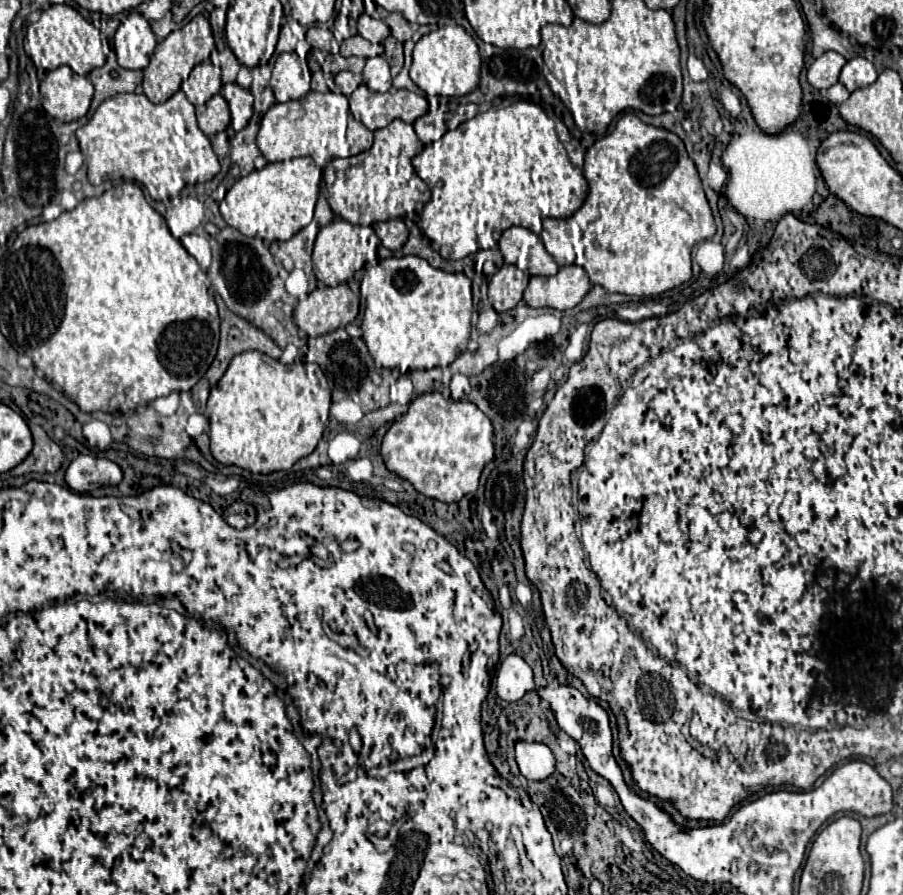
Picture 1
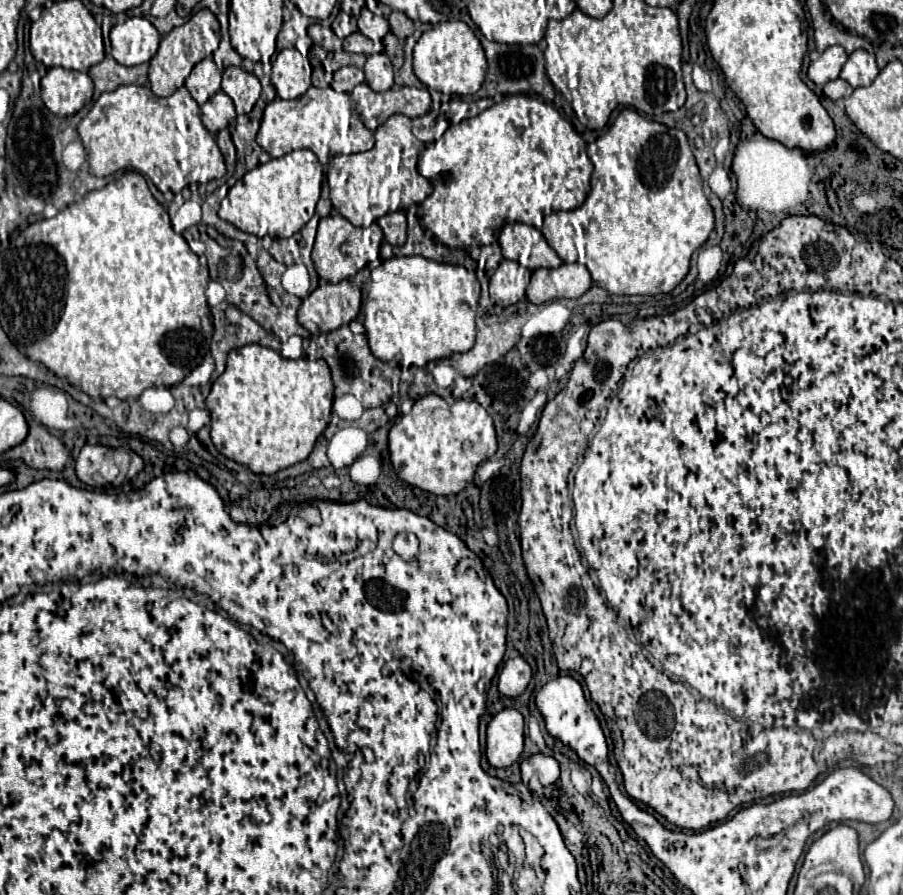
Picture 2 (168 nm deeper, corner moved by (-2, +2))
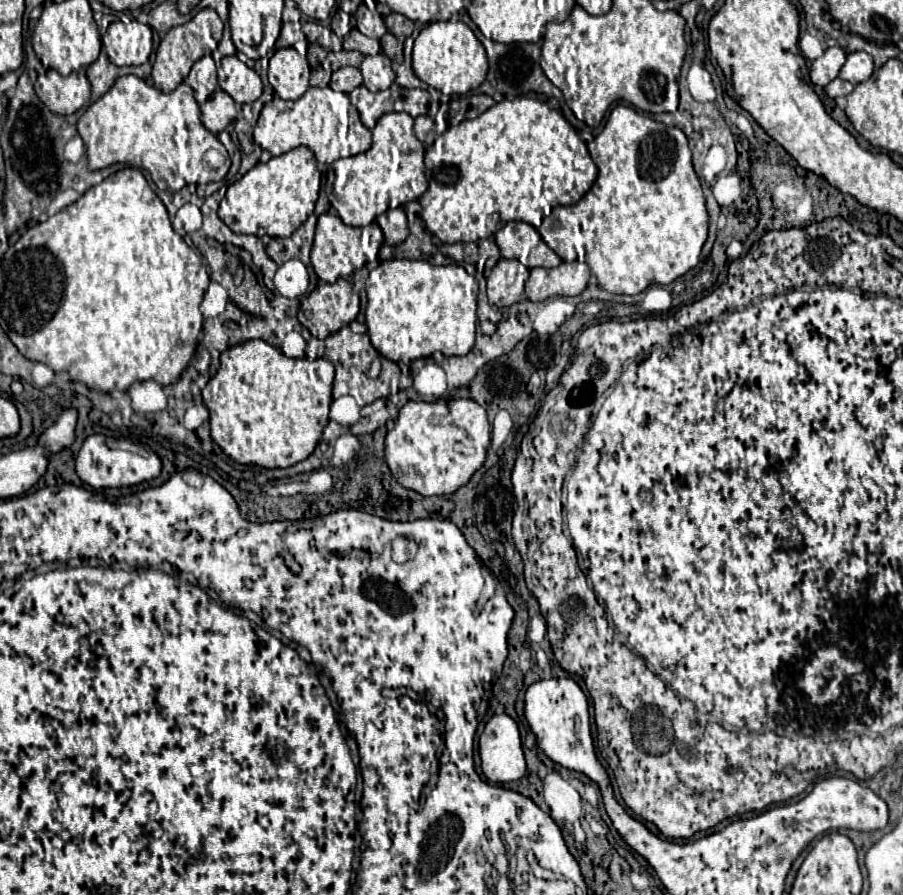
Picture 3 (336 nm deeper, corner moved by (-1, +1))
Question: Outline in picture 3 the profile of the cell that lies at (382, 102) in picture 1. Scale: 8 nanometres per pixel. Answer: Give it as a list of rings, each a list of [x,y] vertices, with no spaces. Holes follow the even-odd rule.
[[[398,84],[382,92],[370,92],[364,86],[350,92],[350,102],[356,106],[366,128],[374,128],[378,118],[388,112],[406,112],[412,118],[428,114],[429,98],[422,88],[402,88]]]

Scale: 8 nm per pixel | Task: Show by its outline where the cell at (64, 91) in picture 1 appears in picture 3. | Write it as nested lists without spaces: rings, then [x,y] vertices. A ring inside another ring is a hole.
[[[48,70],[38,76],[34,89],[54,114],[74,114],[90,102],[90,82],[84,72],[62,76],[56,70]]]

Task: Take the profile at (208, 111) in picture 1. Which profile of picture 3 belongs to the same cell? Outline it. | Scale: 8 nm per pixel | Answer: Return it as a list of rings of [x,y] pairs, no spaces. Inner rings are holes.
[[[216,90],[202,106],[202,124],[212,132],[218,134],[222,132],[234,118],[236,118],[236,102],[224,92]]]

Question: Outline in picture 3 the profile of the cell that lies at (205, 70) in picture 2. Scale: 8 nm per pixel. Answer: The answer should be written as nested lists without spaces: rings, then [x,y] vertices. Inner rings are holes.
[[[204,56],[192,66],[186,84],[194,90],[194,98],[198,104],[204,104],[216,92],[218,80],[216,80],[216,66],[212,56]]]

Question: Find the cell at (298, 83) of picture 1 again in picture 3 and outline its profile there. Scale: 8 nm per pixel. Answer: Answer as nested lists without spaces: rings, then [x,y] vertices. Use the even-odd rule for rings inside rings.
[[[280,48],[270,58],[268,80],[284,100],[296,100],[308,90],[310,66],[294,48]]]

